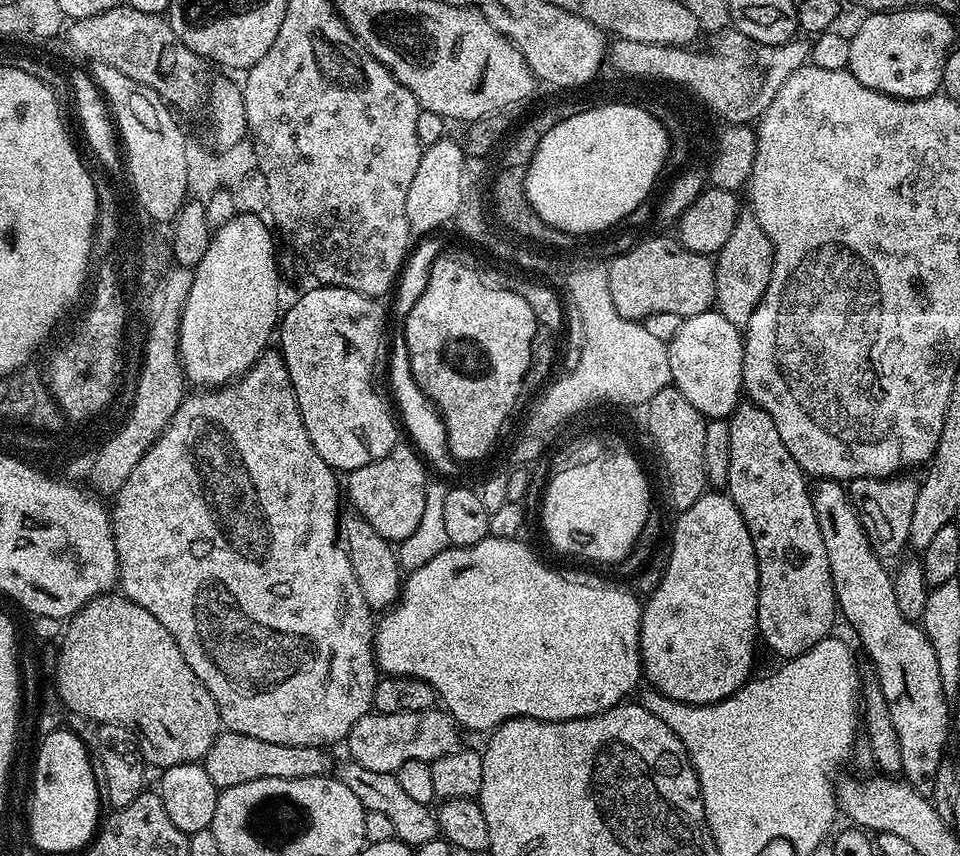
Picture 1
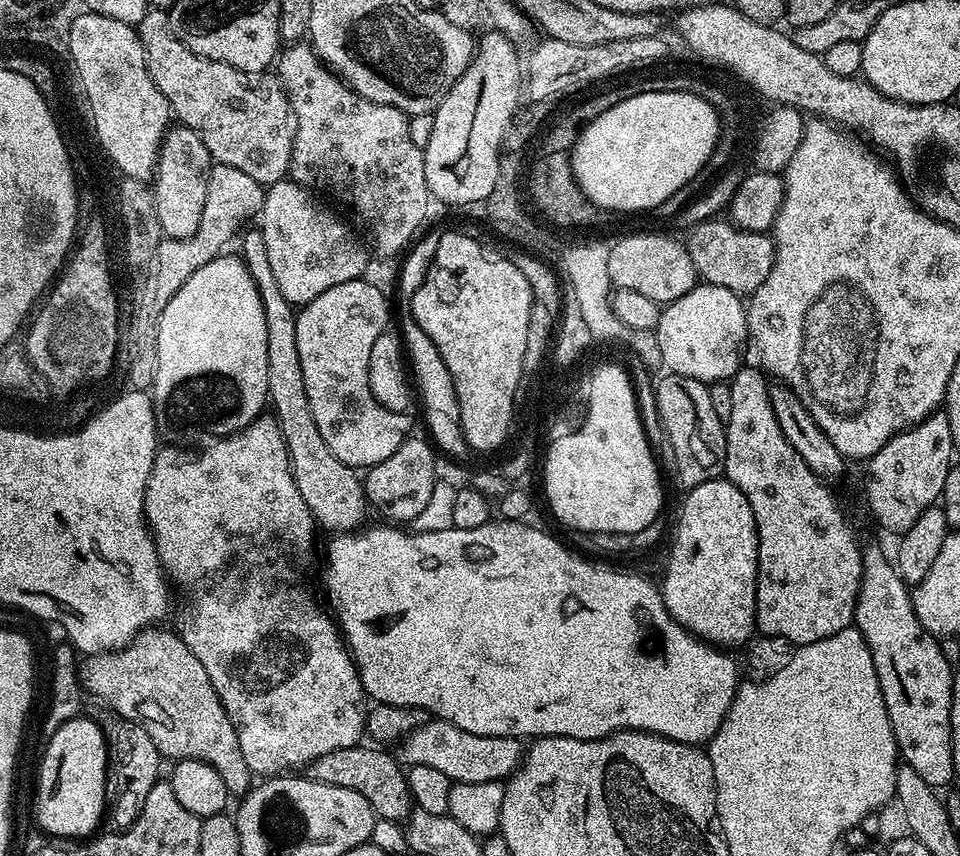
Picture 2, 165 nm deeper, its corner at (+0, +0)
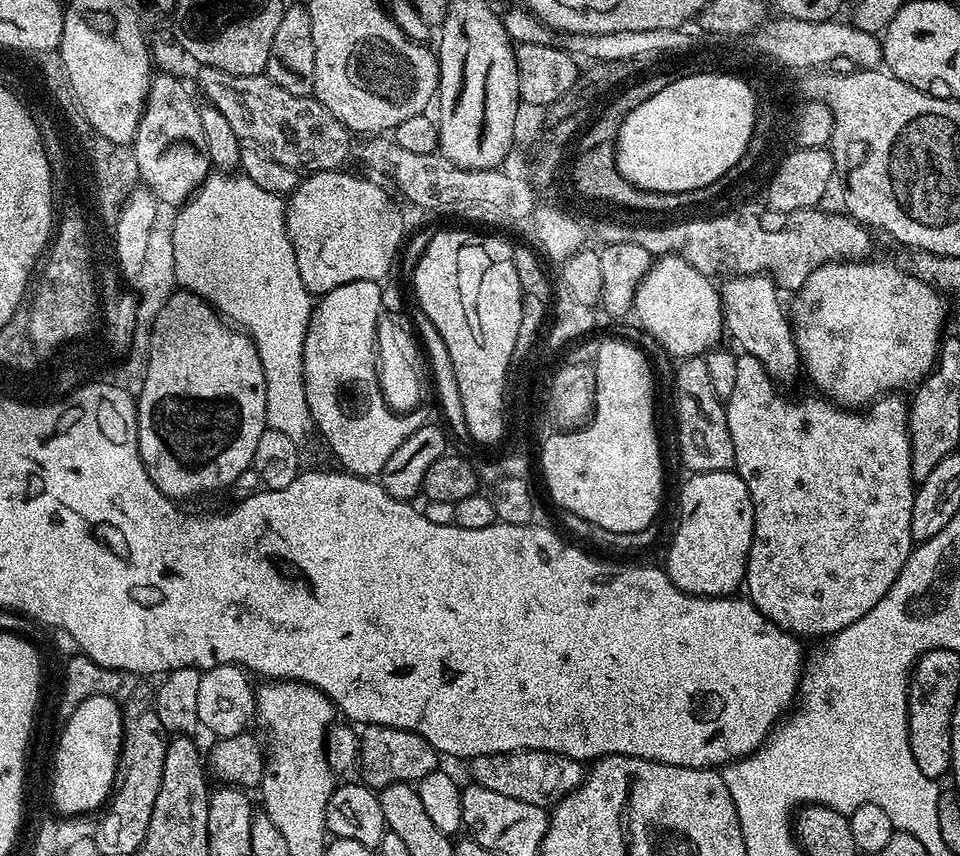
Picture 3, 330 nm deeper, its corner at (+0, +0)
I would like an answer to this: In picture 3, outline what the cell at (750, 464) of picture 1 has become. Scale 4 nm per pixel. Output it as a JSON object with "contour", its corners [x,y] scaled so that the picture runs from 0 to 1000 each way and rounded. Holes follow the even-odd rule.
{"contour":[[[778,414],[768,415],[769,438],[765,440],[765,460],[756,470],[754,482],[760,502],[760,516],[765,516],[765,548],[767,555],[777,563],[783,588],[783,637],[779,644],[779,665],[775,668],[778,700],[802,727],[830,745],[838,743],[858,743],[866,745],[881,731],[894,727],[931,685],[940,661],[944,661],[946,648],[950,646],[952,632],[948,619],[948,603],[952,596],[952,582],[956,569],[950,558],[949,507],[946,506],[946,475],[943,464],[938,460],[922,460],[896,479],[880,479],[857,461],[838,463],[834,467],[820,467],[814,454],[798,437],[794,423]]]}

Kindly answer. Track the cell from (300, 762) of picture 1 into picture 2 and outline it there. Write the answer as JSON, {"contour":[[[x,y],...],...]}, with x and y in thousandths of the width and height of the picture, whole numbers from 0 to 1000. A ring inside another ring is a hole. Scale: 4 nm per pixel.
{"contour":[[[378,868],[370,869],[356,876],[344,876],[344,881],[335,881],[335,886],[326,888],[320,894],[319,905],[327,914],[340,914],[340,918],[356,918],[360,923],[369,923],[385,937],[389,949],[397,958],[421,960],[426,957],[431,940],[425,922],[425,908],[418,889],[407,877],[396,871],[379,874]]]}

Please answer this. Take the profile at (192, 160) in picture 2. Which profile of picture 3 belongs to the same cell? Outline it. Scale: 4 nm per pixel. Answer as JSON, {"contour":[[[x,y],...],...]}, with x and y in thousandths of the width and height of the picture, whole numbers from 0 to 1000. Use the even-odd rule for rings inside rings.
{"contour":[[[175,84],[159,88],[154,102],[154,119],[136,175],[143,185],[145,209],[168,239],[190,241],[217,207],[219,188],[213,175],[210,138],[191,92]]]}

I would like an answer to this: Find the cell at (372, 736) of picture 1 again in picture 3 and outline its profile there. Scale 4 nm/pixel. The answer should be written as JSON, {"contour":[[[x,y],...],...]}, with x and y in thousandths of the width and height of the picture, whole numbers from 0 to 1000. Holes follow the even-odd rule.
{"contour":[[[528,879],[527,881],[506,881],[491,889],[491,910],[506,923],[540,932],[540,937],[552,937],[568,946],[574,945],[594,929],[610,905],[605,889],[576,879]]]}

